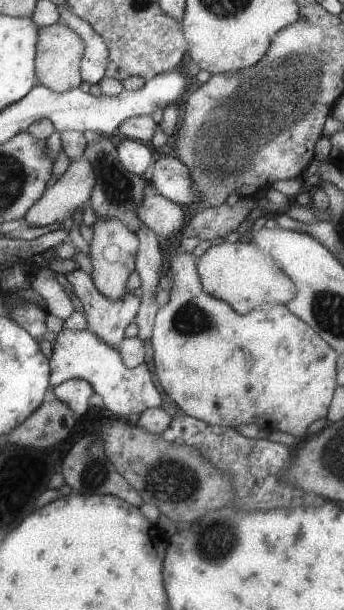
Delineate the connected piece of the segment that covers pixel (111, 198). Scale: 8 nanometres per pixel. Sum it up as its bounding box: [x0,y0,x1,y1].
[83,135,144,230]

